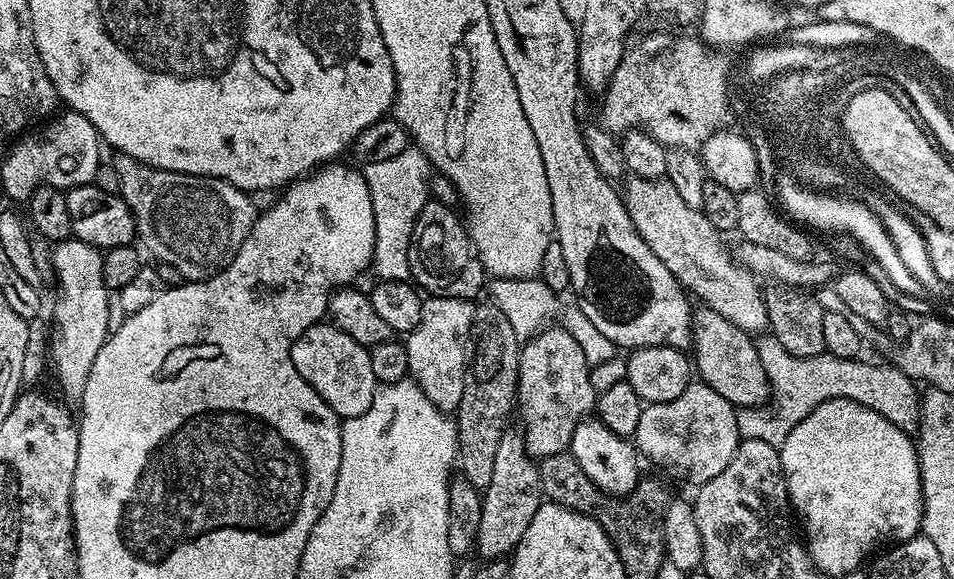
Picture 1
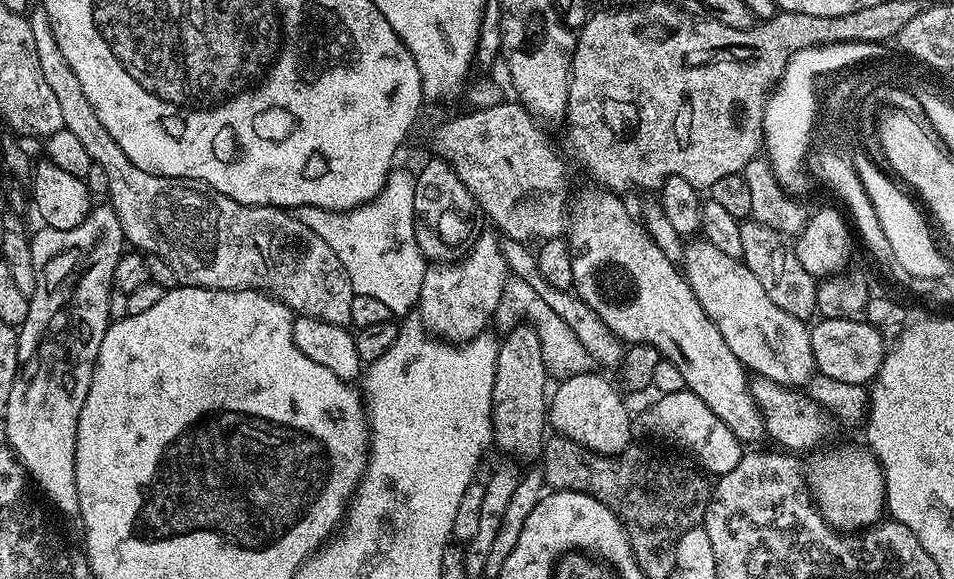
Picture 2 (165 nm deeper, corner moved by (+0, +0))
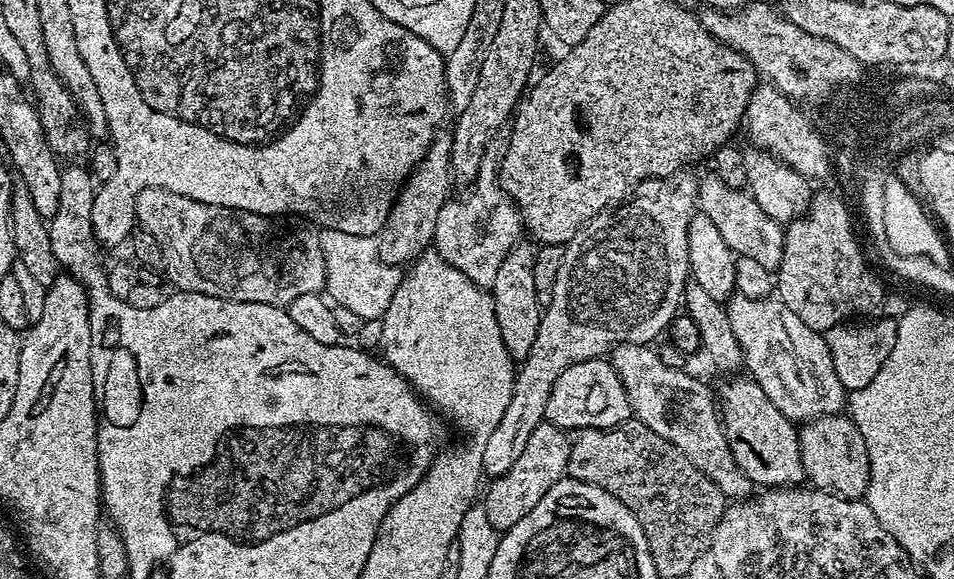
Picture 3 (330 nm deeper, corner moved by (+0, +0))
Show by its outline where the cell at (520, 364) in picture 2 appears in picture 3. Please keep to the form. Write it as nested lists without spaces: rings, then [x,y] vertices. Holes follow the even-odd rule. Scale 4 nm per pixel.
[[[531,239],[517,242],[502,260],[502,266],[498,266],[498,275],[490,289],[494,318],[498,318],[502,342],[514,362],[524,360],[530,354],[530,346],[534,346],[534,338],[538,338],[542,305],[538,302],[538,290],[534,290],[536,249],[537,245]]]

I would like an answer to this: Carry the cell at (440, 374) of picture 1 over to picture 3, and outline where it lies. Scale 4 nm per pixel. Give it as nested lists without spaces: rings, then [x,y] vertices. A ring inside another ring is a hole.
[[[485,158],[480,163],[479,172],[473,177],[470,187],[472,188],[464,198],[449,199],[448,203],[442,206],[434,227],[432,243],[435,252],[445,262],[466,274],[470,282],[488,290],[498,275],[498,266],[502,266],[502,260],[518,242],[522,221],[515,202],[501,186],[499,163],[495,159]]]

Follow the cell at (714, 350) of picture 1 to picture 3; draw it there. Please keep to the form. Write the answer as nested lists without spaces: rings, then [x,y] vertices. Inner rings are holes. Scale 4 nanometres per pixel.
[[[851,415],[823,416],[817,420],[807,421],[799,429],[802,464],[807,483],[821,492],[833,492],[847,500],[858,500],[868,495],[870,482],[870,454],[866,450],[866,438],[862,438],[862,430],[852,420]]]

